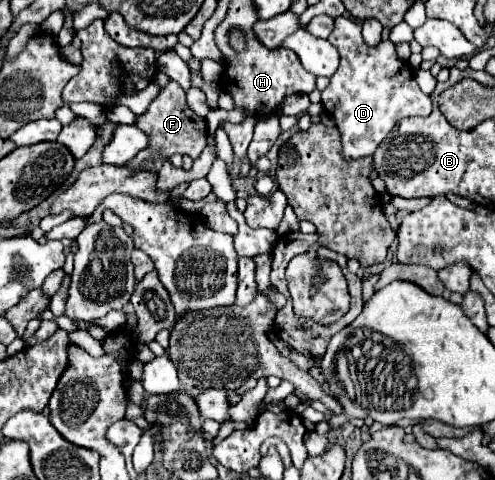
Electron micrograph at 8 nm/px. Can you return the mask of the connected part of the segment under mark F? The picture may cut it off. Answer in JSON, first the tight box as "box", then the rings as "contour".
{"box":[130,81,206,172],"contour":[[[170,81],[160,95],[154,99],[154,103],[150,103],[148,111],[144,115],[138,117],[136,127],[140,127],[148,137],[150,137],[150,147],[140,151],[130,163],[130,169],[148,169],[158,172],[164,159],[172,157],[174,153],[180,155],[190,155],[192,159],[198,159],[198,155],[202,153],[204,145],[206,145],[206,121],[200,119],[198,115],[194,115],[188,105],[186,105],[186,93],[182,91],[182,87],[176,81]]]}

